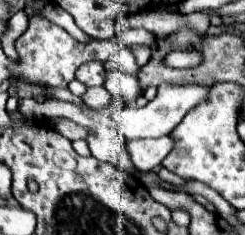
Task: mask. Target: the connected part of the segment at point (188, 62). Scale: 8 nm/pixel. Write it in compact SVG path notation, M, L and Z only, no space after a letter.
M172 52L166 58L166 64L172 68L194 68L200 62L200 54L196 52Z

